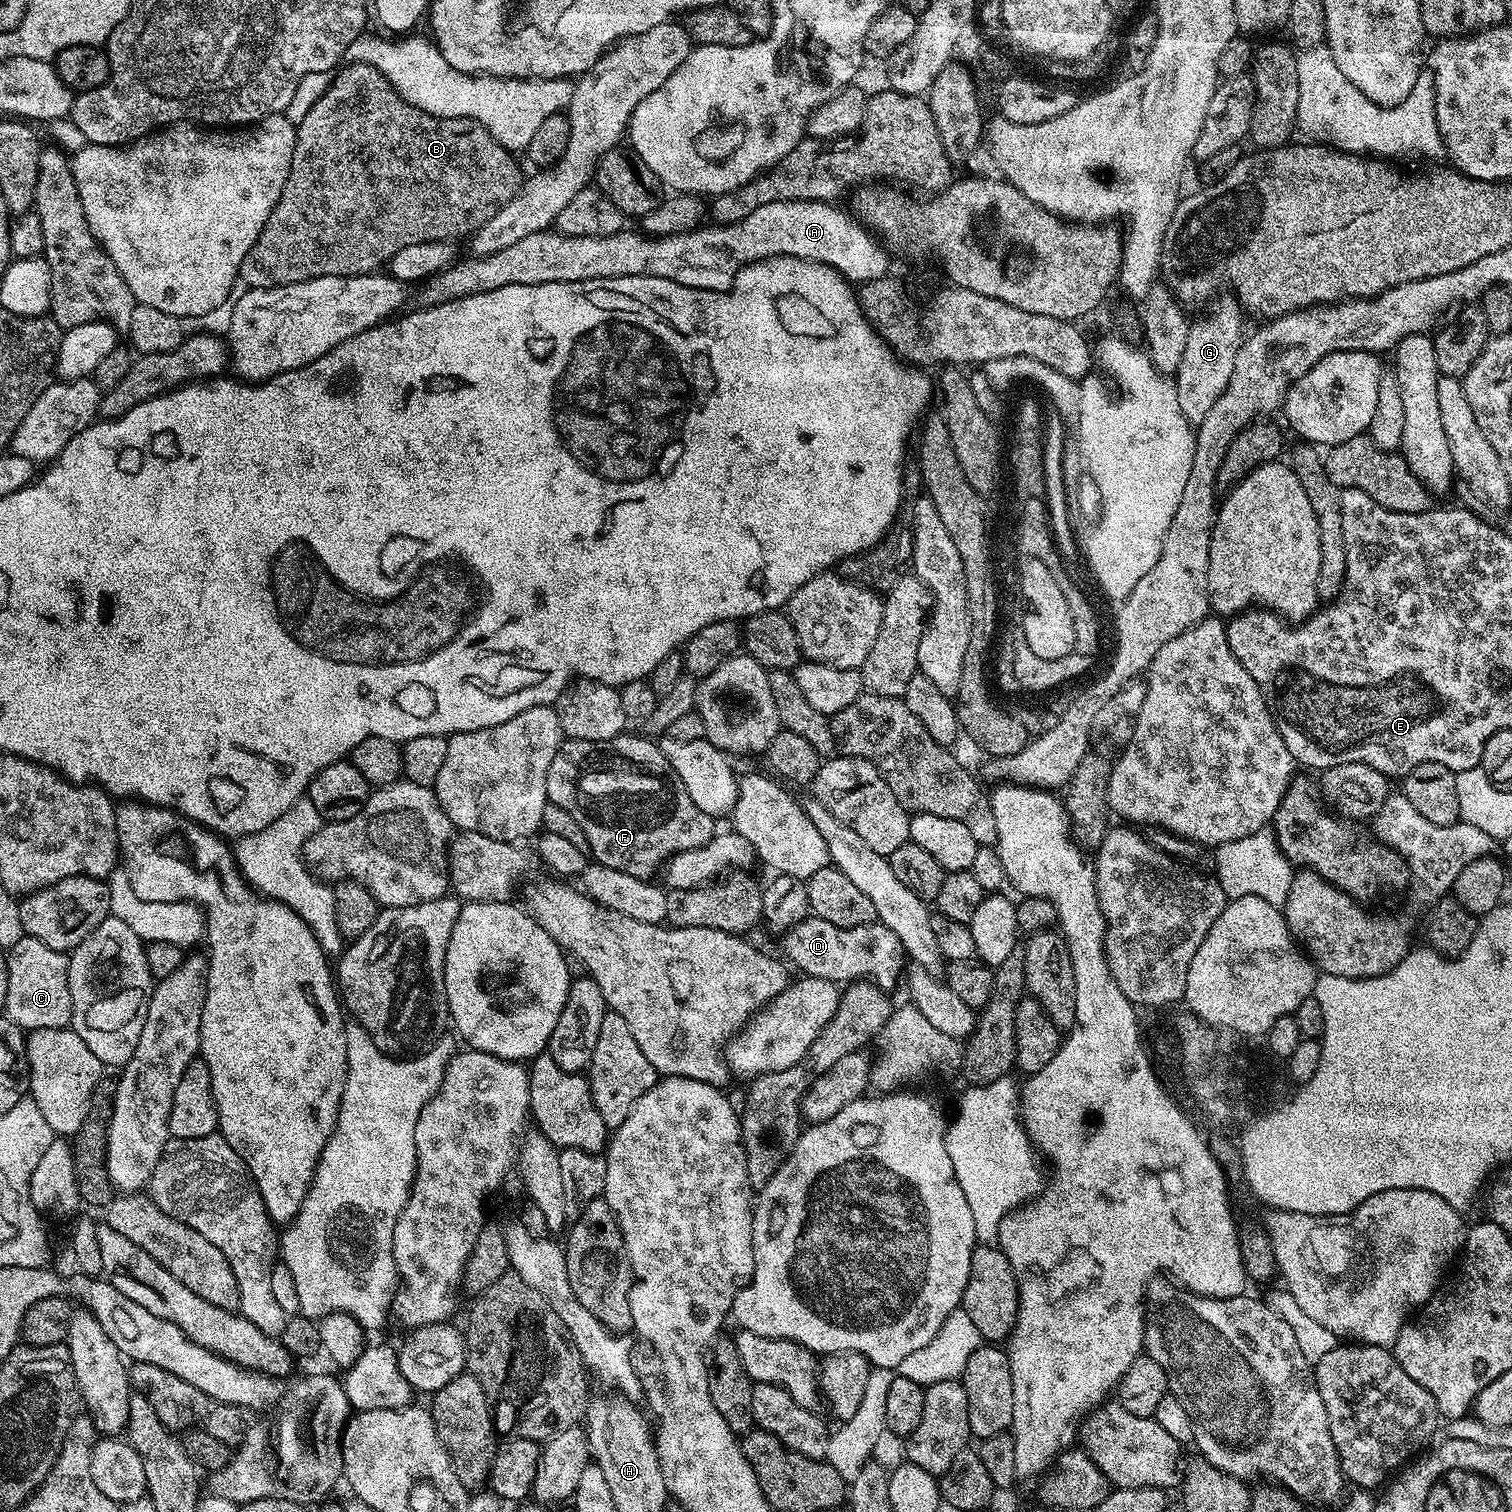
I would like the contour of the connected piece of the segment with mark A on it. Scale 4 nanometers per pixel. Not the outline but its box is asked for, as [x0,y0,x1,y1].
[419,200,889,306]

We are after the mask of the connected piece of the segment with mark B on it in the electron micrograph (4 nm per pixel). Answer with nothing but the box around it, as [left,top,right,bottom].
[239,62,522,288]

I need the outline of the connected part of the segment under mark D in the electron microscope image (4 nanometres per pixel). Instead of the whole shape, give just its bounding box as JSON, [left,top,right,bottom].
[782,915,906,990]

